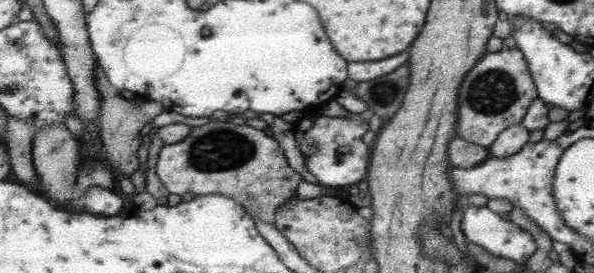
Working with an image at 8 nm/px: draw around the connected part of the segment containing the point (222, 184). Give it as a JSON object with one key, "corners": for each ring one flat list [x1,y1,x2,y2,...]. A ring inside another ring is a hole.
{"corners":[[215,119,202,126,195,126,191,135,181,143,166,144,160,154,156,169,159,178,172,195,224,194,226,197,235,198,241,202,251,217,261,219,275,228,278,227,277,219,281,207,298,195,299,185,305,180,297,169,289,165,281,143,269,131,248,126,246,123,239,125,230,120,222,122]]}

